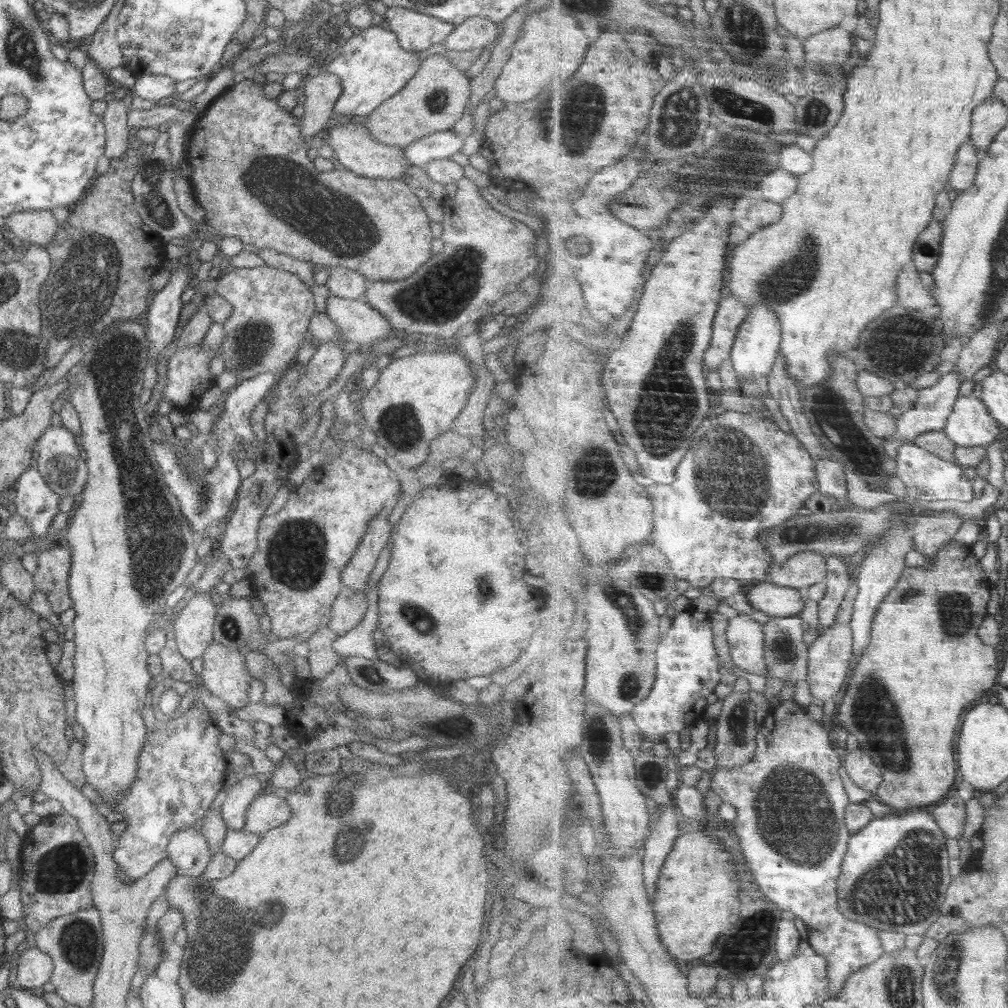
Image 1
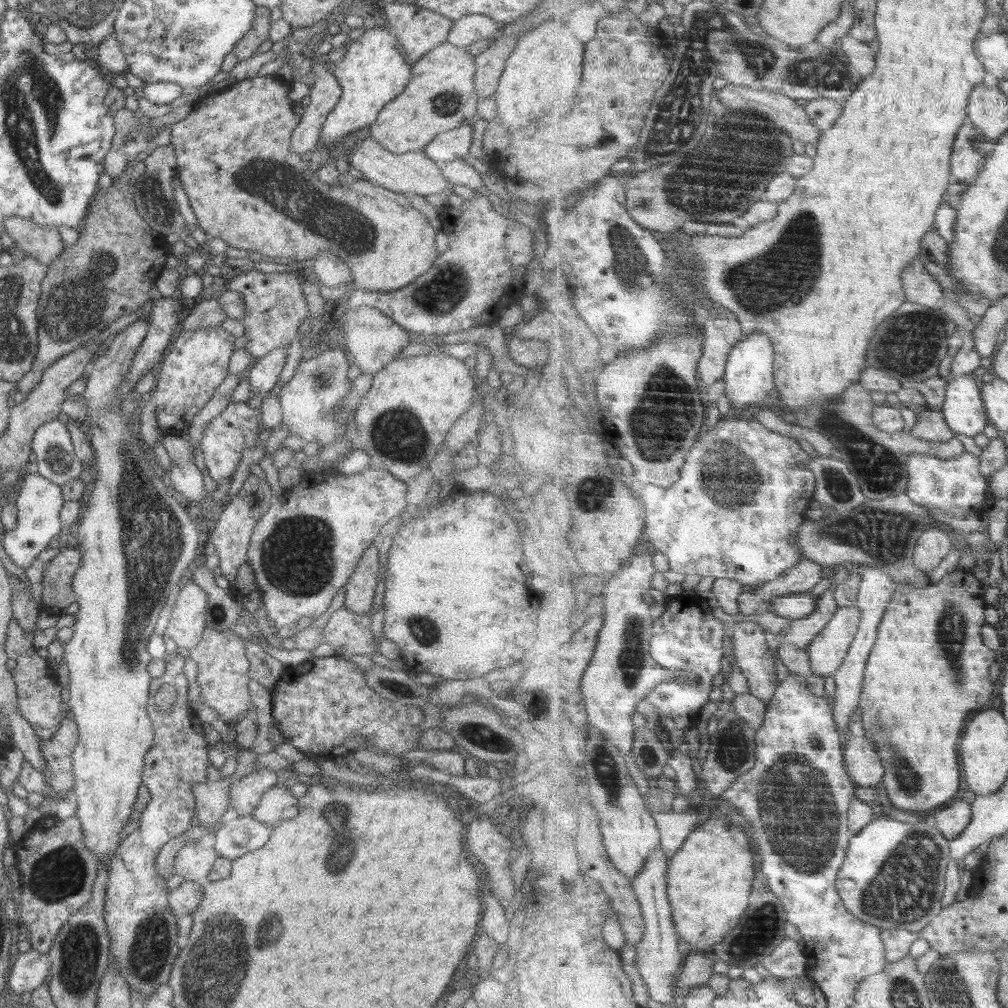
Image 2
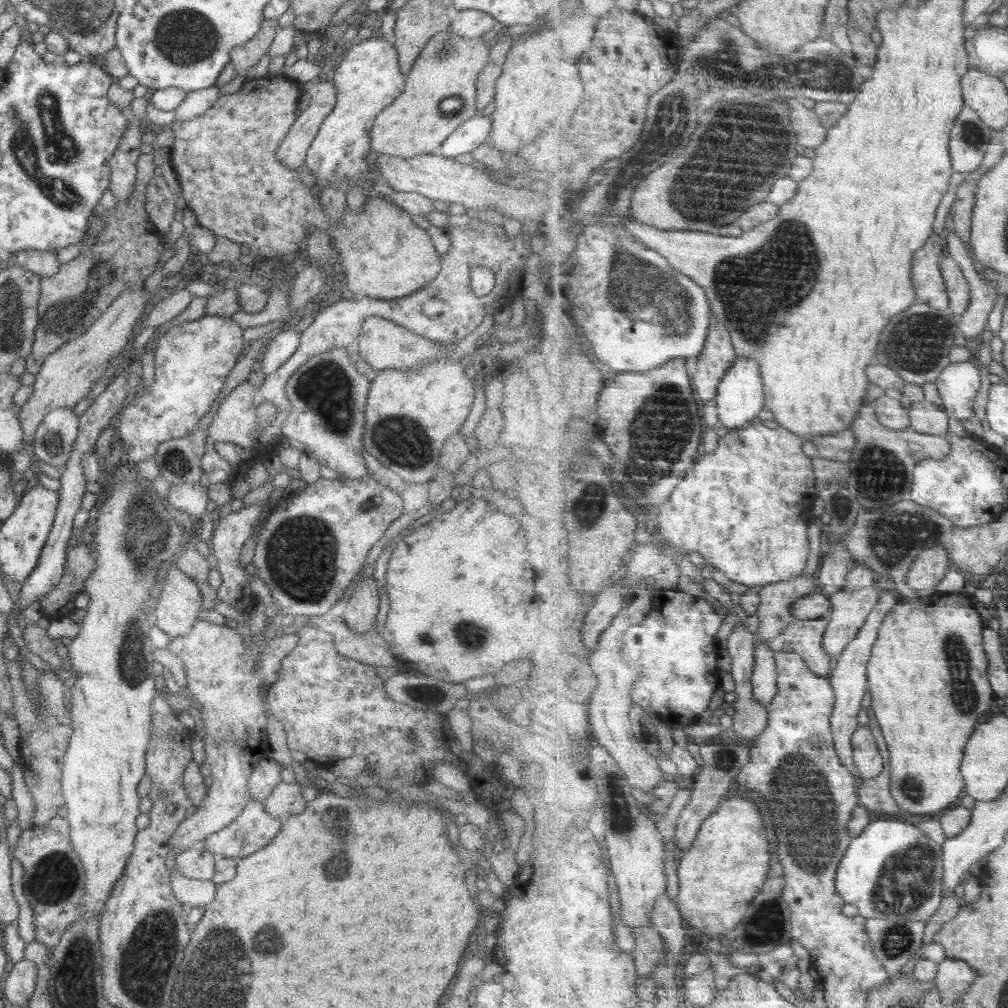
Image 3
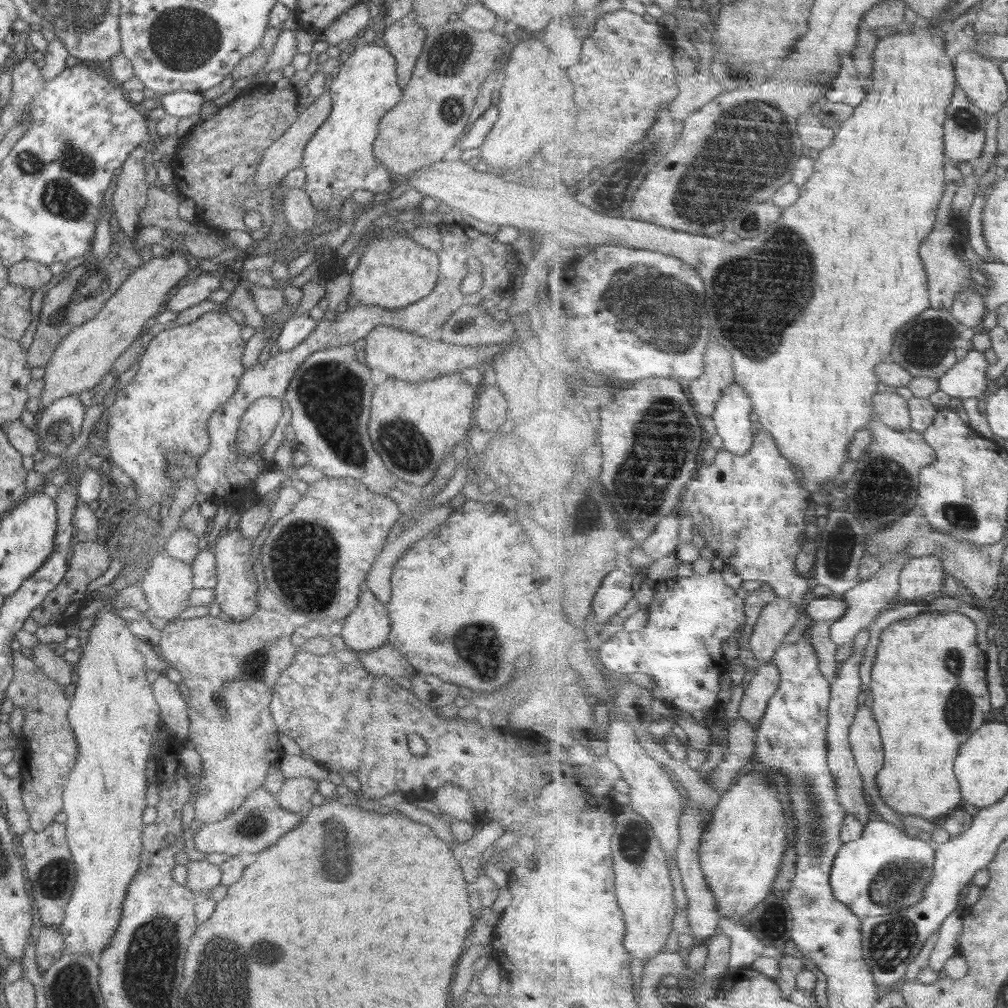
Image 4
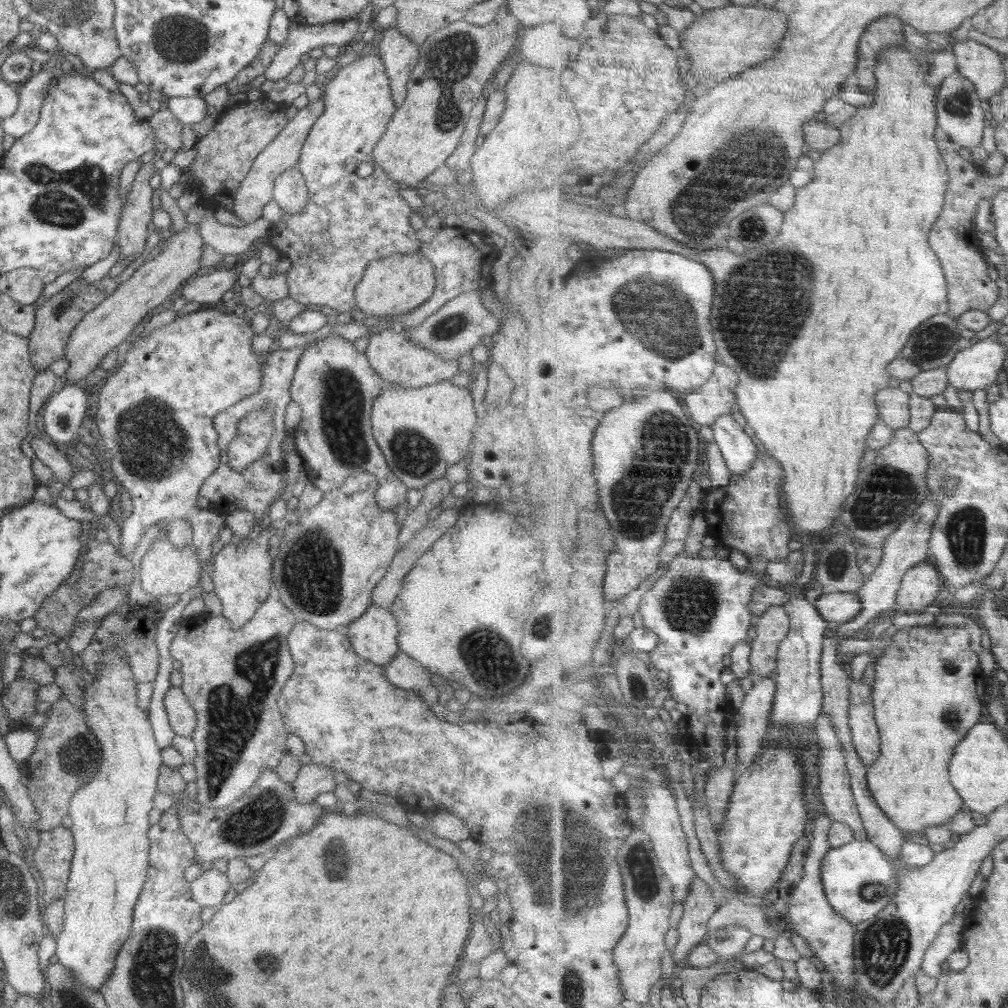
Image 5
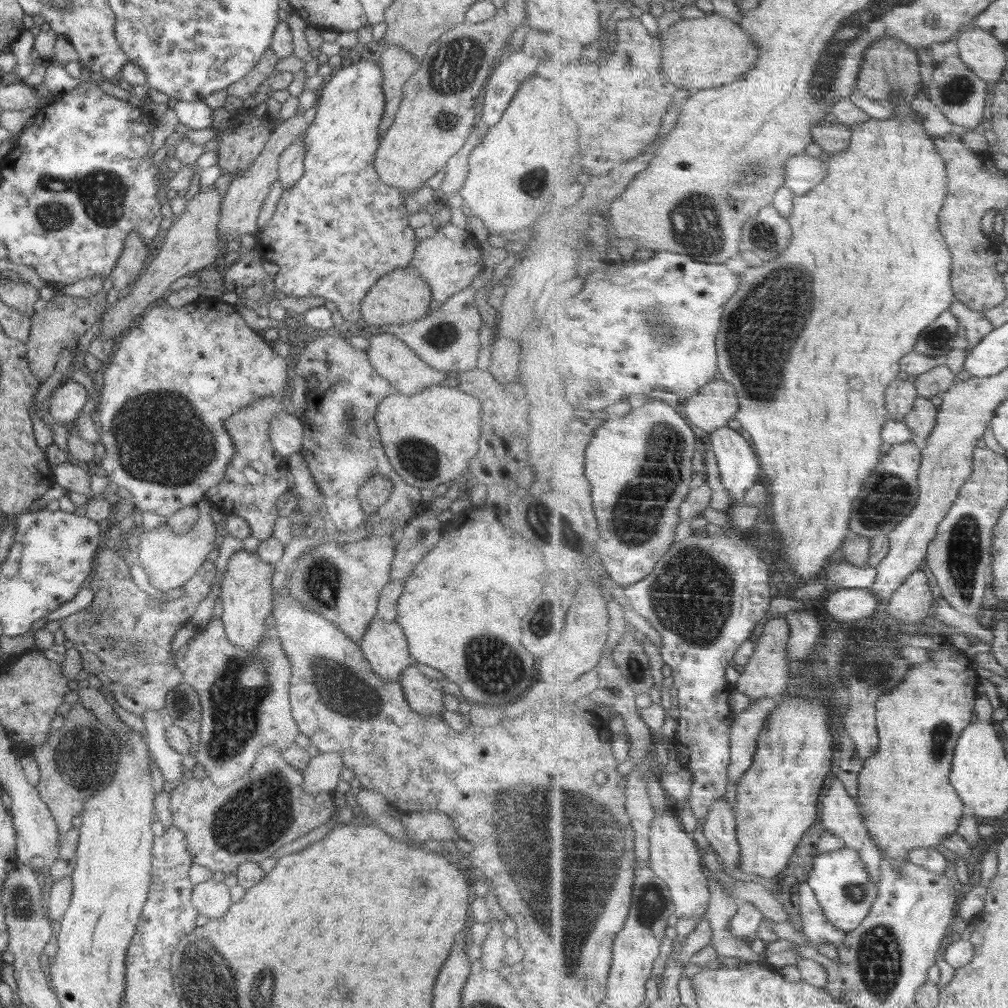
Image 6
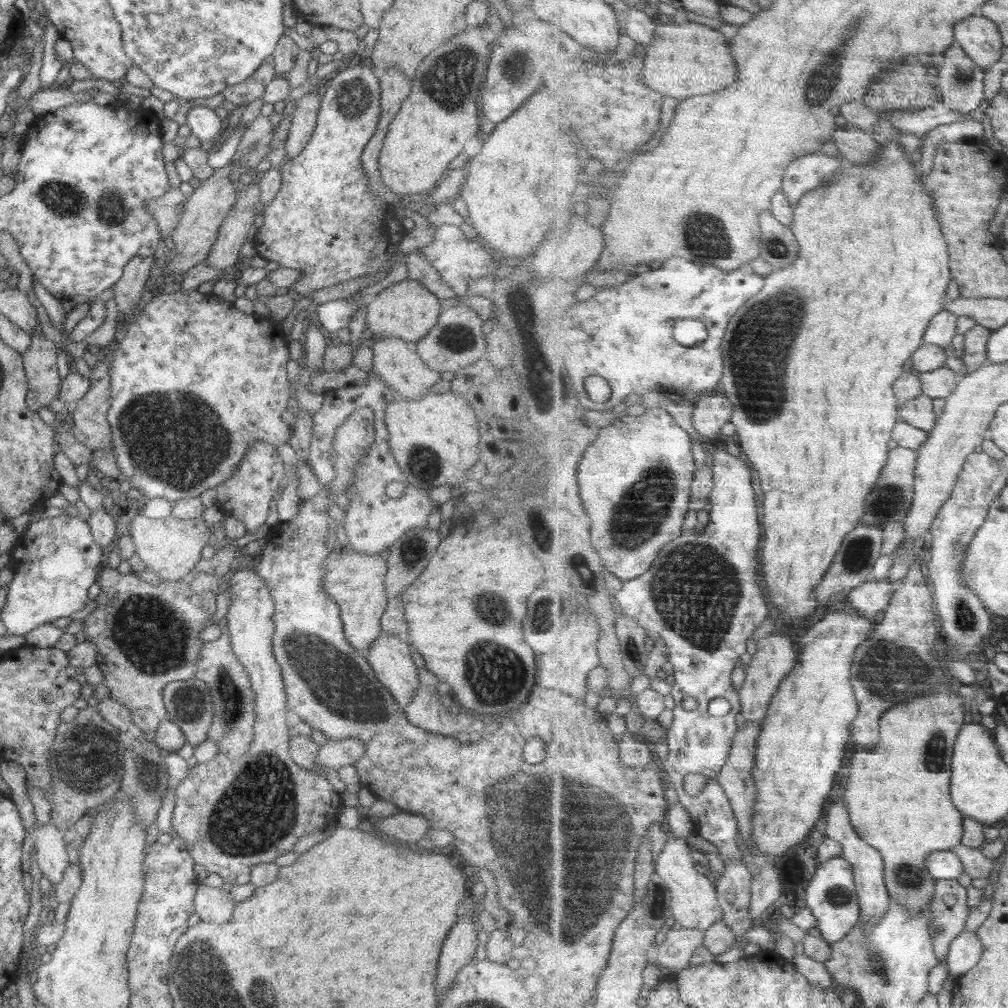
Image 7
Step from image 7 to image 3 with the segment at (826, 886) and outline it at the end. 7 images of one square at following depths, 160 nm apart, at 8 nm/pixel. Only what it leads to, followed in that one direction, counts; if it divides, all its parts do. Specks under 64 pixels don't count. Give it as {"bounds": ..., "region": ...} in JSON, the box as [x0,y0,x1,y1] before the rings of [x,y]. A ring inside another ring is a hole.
{"bounds":[837,819,945,922],"region":[[[878,819],[853,840],[849,852],[841,862],[837,887],[845,901],[856,906],[859,914],[866,919],[882,918],[882,920],[886,920],[890,914],[900,914],[900,916],[906,916],[908,922],[930,921],[938,913],[943,903],[945,848],[943,843],[932,840],[915,824],[899,819]]]}

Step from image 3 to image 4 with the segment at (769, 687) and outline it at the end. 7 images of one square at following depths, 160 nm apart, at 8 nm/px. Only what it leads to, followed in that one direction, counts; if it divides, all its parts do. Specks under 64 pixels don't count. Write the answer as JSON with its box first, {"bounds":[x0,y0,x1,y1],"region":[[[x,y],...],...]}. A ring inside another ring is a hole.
{"bounds":[739,662,782,731],"region":[[[772,662],[760,664],[755,676],[745,686],[745,692],[739,707],[739,714],[741,717],[748,719],[757,731],[762,726],[761,720],[767,713],[770,700],[772,700],[774,694],[780,690],[780,682],[782,682],[780,679],[780,668],[778,668],[776,663]]]}

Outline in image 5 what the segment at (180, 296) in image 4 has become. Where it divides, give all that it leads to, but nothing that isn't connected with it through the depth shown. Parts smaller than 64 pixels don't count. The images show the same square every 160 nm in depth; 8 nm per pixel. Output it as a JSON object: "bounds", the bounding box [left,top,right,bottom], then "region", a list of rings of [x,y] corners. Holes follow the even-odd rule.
{"bounds":[181,268,239,308],"region":[[[239,268],[222,271],[212,270],[201,276],[194,274],[181,284],[181,296],[187,300],[188,308],[197,307],[202,303],[217,303],[225,291],[236,289],[239,274]]]}

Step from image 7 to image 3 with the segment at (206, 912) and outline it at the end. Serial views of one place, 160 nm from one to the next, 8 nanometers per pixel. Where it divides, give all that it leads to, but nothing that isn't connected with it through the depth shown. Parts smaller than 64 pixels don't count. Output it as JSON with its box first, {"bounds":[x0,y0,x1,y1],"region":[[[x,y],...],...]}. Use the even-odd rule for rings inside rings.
{"bounds":[174,845,216,880],"region":[[[204,845],[180,851],[174,862],[175,870],[188,878],[212,880],[216,874],[213,854]]]}

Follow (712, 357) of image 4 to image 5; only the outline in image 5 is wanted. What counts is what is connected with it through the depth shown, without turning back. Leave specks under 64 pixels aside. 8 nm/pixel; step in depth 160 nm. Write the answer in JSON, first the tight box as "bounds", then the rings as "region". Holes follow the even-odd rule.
{"bounds":[684,362,740,426],"region":[[[717,362],[714,374],[700,389],[689,391],[684,400],[689,416],[702,426],[710,426],[723,414],[740,409],[737,386],[740,375],[726,362]]]}

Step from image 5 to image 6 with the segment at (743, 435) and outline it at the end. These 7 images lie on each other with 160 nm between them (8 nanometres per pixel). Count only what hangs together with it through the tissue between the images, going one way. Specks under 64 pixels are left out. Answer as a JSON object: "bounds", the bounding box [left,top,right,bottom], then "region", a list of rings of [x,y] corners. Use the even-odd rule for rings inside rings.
{"bounds":[709,426,762,508],"region":[[[726,426],[709,435],[718,459],[721,480],[732,496],[730,508],[746,506],[746,494],[762,476],[754,445],[738,430]]]}

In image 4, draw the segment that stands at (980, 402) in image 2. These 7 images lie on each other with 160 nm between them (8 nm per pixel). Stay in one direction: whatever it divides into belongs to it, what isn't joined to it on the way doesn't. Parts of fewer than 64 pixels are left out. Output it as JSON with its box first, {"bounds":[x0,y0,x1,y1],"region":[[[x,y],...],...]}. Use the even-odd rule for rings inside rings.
{"bounds":[939,350,994,400],"region":[[[969,350],[965,359],[939,379],[940,388],[950,397],[962,400],[986,397],[994,389],[988,378],[988,368],[990,362],[984,351]]]}

